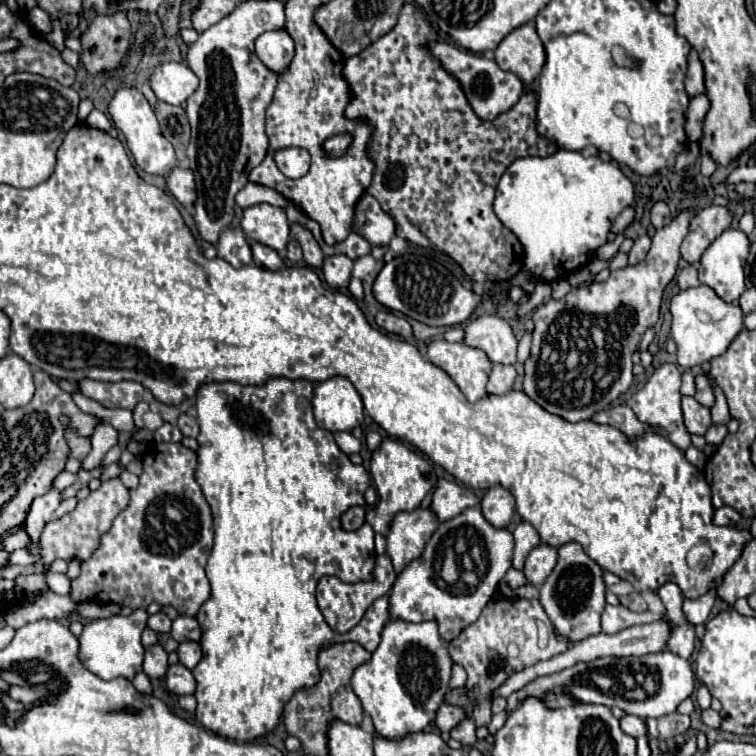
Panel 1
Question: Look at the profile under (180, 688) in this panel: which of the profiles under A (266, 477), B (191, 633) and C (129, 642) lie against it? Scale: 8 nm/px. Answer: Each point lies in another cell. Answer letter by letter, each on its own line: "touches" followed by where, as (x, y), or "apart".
A: touches (195, 681)
B: apart
C: apart

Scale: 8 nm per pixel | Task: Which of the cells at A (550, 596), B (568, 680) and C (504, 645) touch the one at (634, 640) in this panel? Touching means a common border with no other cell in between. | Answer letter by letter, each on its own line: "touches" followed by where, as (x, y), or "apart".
A: touches (587, 637)
B: touches (587, 662)
C: touches (528, 666)

